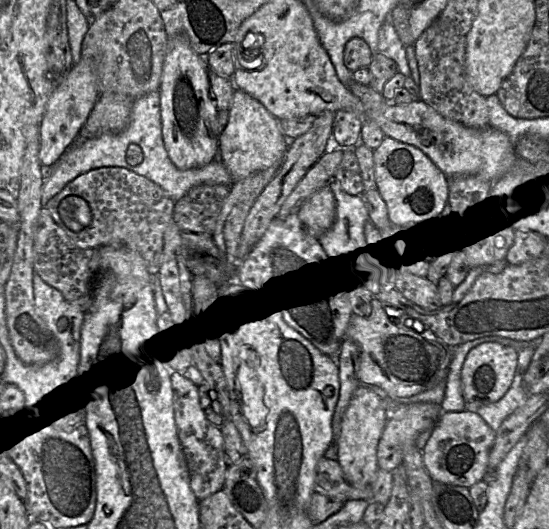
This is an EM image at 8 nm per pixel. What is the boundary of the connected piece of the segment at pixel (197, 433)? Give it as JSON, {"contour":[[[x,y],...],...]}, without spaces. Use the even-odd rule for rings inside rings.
{"contour":[[[170,374],[173,389],[174,419],[178,438],[190,474],[190,487],[199,501],[223,489],[228,465],[225,461],[221,428],[212,424],[200,404],[198,386],[183,374]]]}

